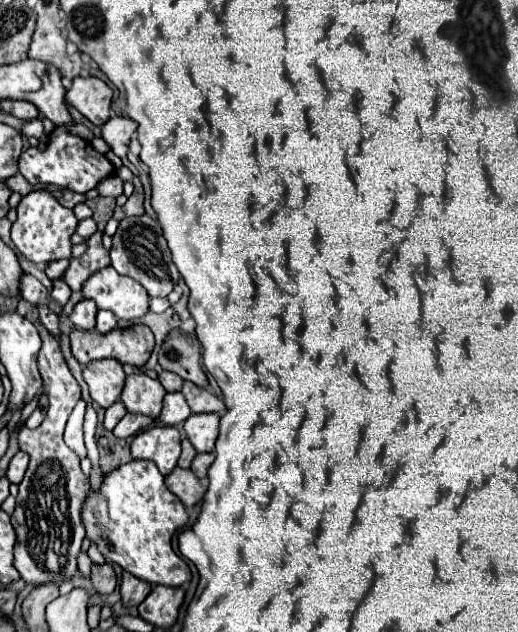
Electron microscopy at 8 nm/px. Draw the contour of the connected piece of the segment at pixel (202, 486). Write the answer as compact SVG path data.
M175 467L165 477L165 485L171 493L175 493L183 501L185 507L193 507L197 501L203 499L207 491L207 483L197 479L191 469L181 469L181 467Z

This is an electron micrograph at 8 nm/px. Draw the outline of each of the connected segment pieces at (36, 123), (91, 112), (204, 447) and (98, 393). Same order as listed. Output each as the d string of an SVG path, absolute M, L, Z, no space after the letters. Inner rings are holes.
M33 119L33 121L25 123L25 127L23 127L23 135L27 135L27 137L37 137L41 143L45 143L45 139L47 139L47 133L43 131L43 123L41 123L41 119Z
M75 77L65 99L93 125L101 127L109 119L113 91L97 77Z
M217 413L189 415L189 419L185 421L185 431L197 453L209 453L215 447L219 431L219 415Z
M117 359L91 361L83 369L83 379L89 385L91 399L107 409L115 401L119 401L125 383L125 371Z

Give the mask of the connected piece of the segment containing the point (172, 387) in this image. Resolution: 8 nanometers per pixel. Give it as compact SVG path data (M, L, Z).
M161 371L159 373L159 383L165 387L165 391L179 391L181 385L183 385L183 379L175 373L169 373L169 371Z

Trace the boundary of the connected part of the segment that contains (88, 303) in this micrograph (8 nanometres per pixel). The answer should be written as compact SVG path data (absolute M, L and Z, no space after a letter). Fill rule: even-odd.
M81 299L73 313L69 315L69 319L75 323L77 329L93 329L95 327L95 315L97 315L97 305L93 303L93 299Z

